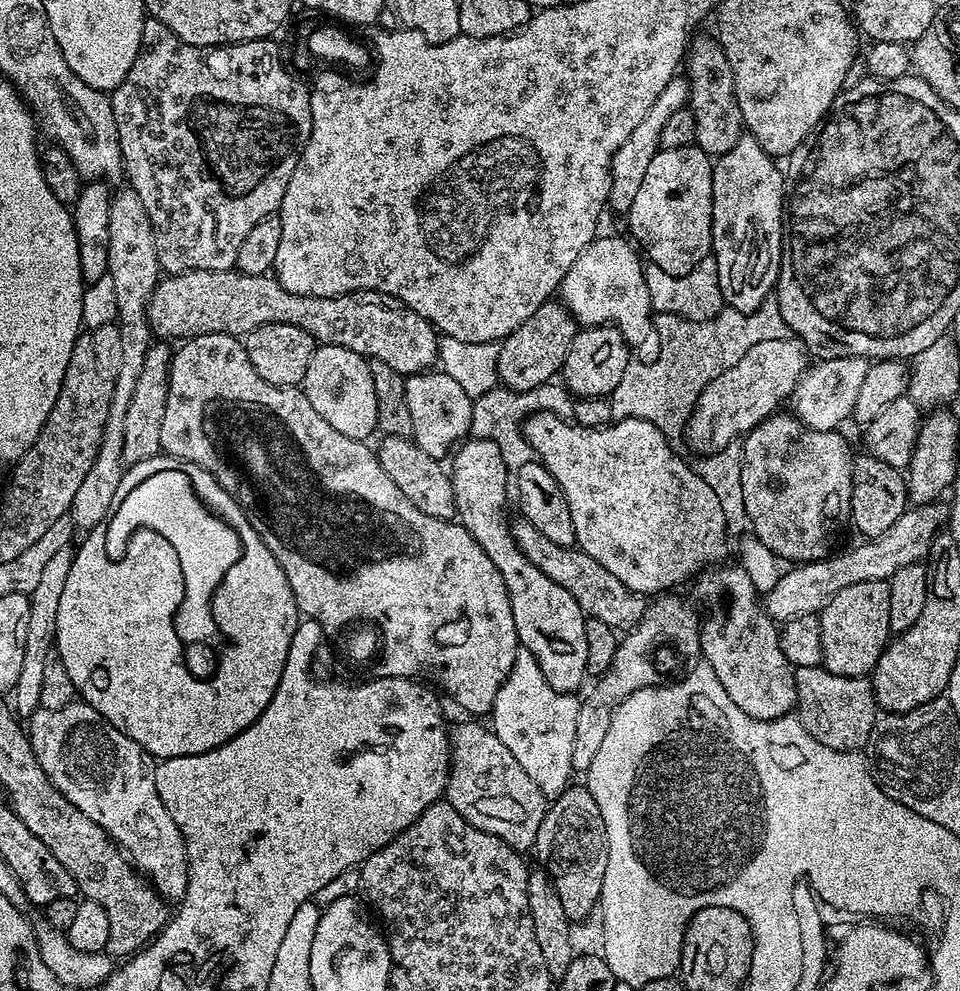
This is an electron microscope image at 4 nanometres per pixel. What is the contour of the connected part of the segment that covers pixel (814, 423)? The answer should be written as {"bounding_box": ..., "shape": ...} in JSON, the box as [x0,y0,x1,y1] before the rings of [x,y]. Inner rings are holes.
{"bounding_box":[790,354,870,431],"shape":[[[839,354],[833,360],[824,360],[821,364],[813,363],[804,373],[790,397],[791,415],[806,427],[818,431],[837,431],[844,419],[851,417],[856,410],[858,394],[862,382],[866,382],[870,364],[863,356]]]}

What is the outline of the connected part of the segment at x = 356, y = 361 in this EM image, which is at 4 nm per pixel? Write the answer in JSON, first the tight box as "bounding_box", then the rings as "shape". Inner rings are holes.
{"bounding_box":[302,344,378,441],"shape":[[[322,344],[317,346],[310,358],[310,366],[306,366],[306,378],[302,385],[306,398],[310,398],[310,406],[334,426],[346,438],[367,441],[368,435],[378,428],[378,394],[374,394],[374,378],[370,374],[370,363],[361,353],[354,350],[346,350],[346,346],[334,346],[333,344]]]}

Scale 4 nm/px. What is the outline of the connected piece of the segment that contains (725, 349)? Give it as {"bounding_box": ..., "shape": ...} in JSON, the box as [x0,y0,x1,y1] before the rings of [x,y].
{"bounding_box":[610,310,790,434],"shape":[[[725,310],[712,320],[684,320],[669,312],[659,313],[655,322],[656,333],[660,335],[660,352],[655,360],[629,363],[628,372],[622,374],[622,382],[618,382],[610,397],[613,417],[616,420],[625,420],[627,416],[642,418],[646,422],[654,422],[654,426],[658,426],[666,434],[683,433],[700,395],[710,381],[726,374],[726,370],[730,370],[734,362],[738,362],[738,358],[742,358],[742,354],[746,354],[746,350],[750,350],[758,342],[789,338],[790,332],[784,321],[778,318],[775,324],[768,324],[771,317],[768,314],[758,314],[755,320],[749,320],[743,312]]]}

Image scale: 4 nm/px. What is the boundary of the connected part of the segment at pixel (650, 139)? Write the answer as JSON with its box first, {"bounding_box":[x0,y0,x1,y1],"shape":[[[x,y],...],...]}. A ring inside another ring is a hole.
{"bounding_box":[607,75,688,214],"shape":[[[676,75],[674,79],[658,94],[658,99],[654,101],[654,106],[650,106],[650,111],[642,122],[638,122],[638,127],[634,129],[634,134],[622,146],[618,148],[618,154],[612,156],[612,185],[608,195],[607,207],[612,208],[620,214],[627,214],[630,206],[634,206],[634,198],[638,194],[638,189],[642,186],[642,174],[646,174],[646,166],[650,166],[650,158],[660,151],[660,139],[662,138],[662,126],[666,126],[672,114],[678,114],[678,110],[686,107],[688,102],[688,82],[683,75]]]}

